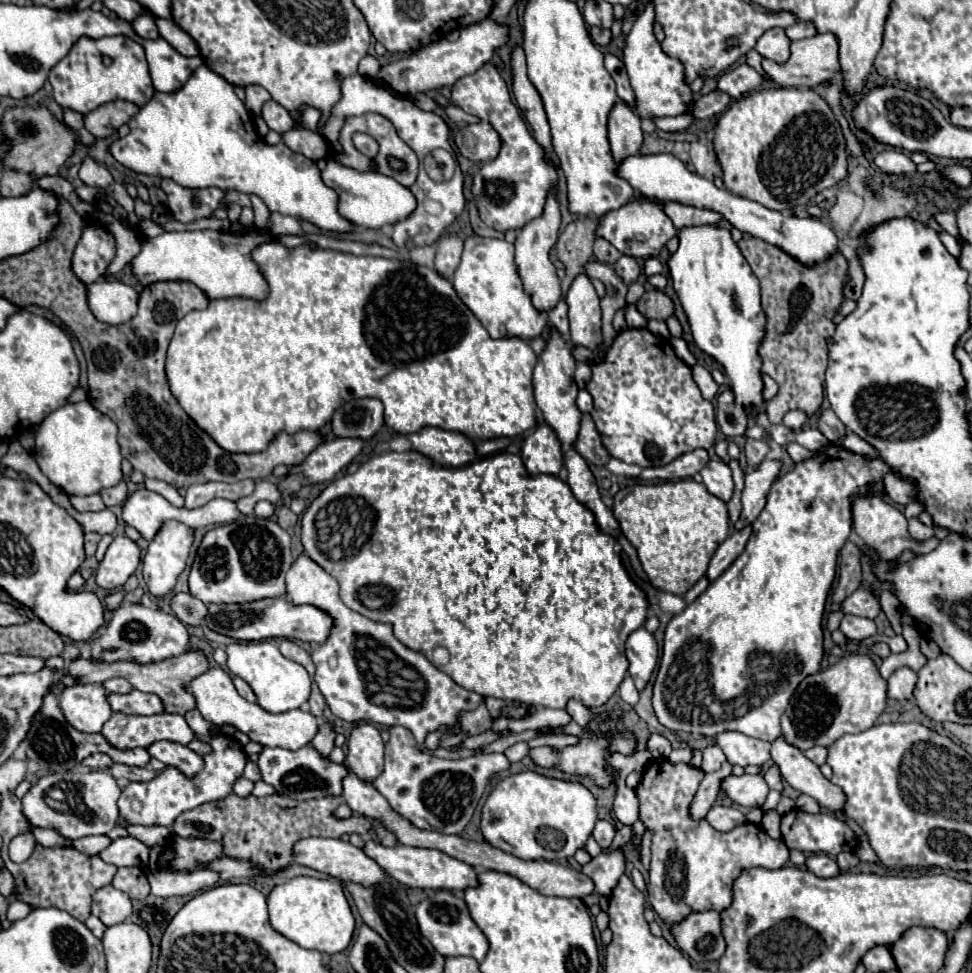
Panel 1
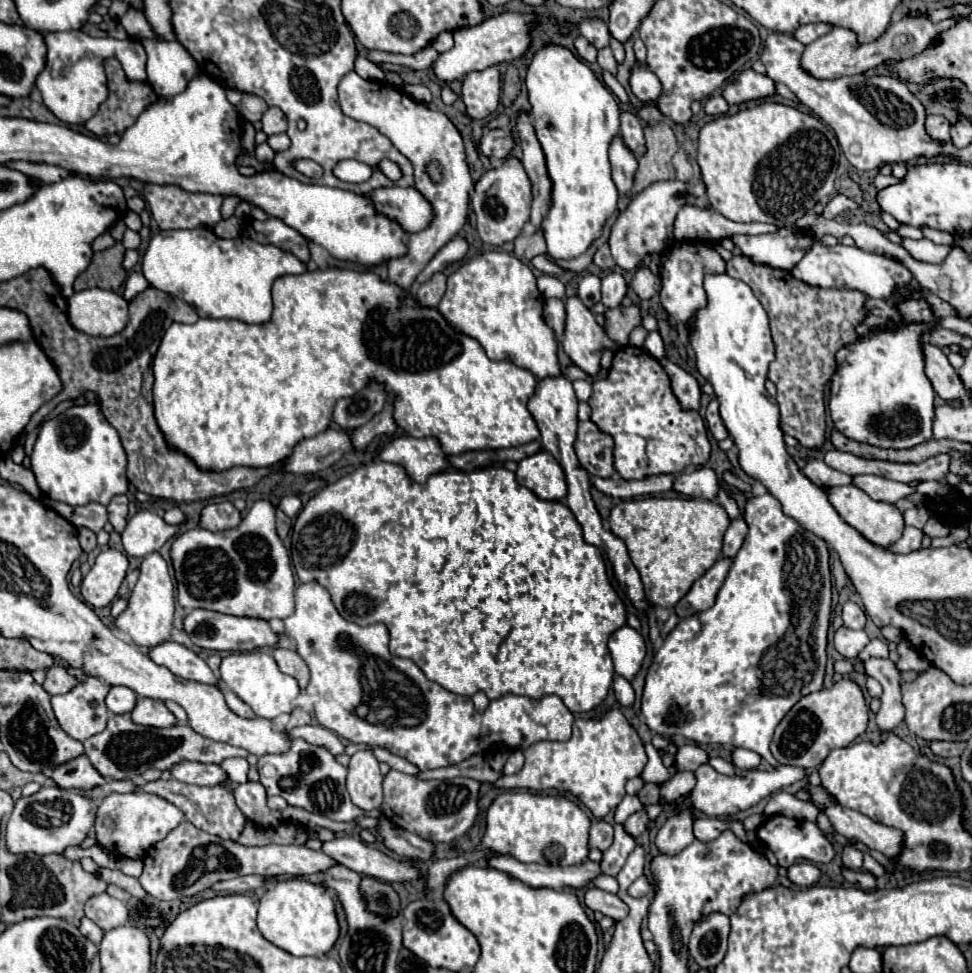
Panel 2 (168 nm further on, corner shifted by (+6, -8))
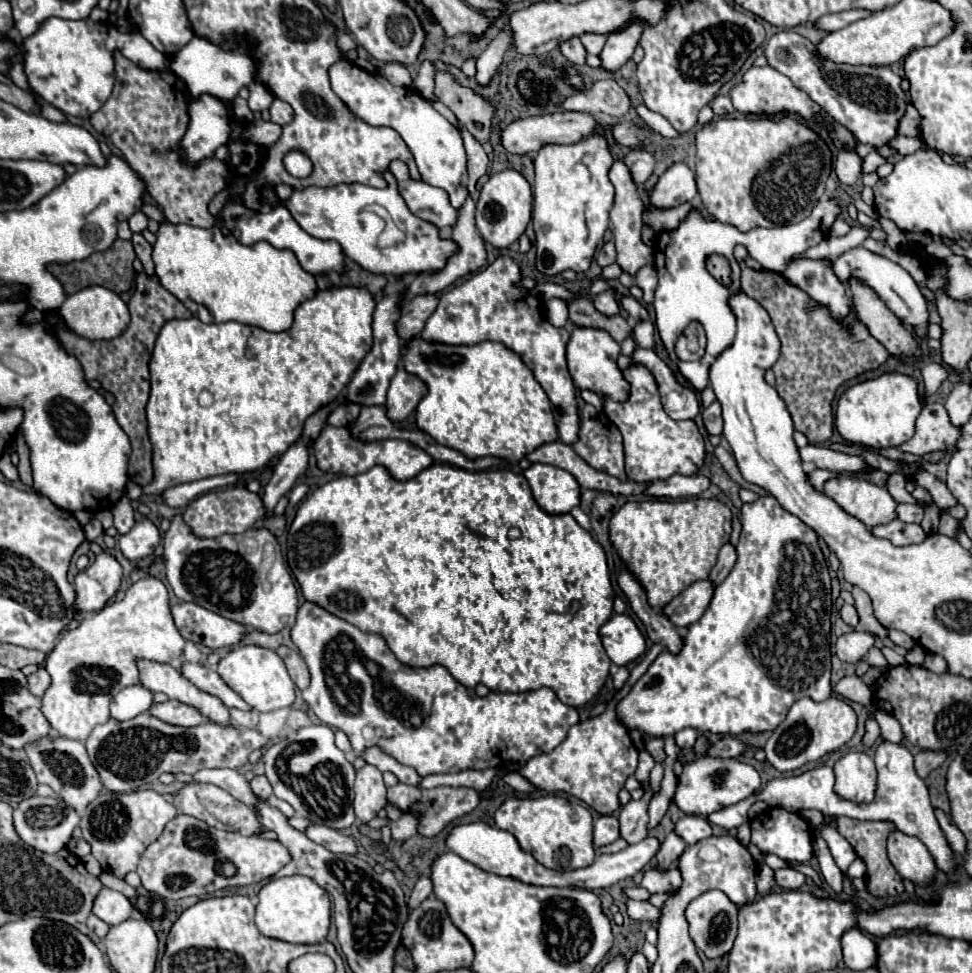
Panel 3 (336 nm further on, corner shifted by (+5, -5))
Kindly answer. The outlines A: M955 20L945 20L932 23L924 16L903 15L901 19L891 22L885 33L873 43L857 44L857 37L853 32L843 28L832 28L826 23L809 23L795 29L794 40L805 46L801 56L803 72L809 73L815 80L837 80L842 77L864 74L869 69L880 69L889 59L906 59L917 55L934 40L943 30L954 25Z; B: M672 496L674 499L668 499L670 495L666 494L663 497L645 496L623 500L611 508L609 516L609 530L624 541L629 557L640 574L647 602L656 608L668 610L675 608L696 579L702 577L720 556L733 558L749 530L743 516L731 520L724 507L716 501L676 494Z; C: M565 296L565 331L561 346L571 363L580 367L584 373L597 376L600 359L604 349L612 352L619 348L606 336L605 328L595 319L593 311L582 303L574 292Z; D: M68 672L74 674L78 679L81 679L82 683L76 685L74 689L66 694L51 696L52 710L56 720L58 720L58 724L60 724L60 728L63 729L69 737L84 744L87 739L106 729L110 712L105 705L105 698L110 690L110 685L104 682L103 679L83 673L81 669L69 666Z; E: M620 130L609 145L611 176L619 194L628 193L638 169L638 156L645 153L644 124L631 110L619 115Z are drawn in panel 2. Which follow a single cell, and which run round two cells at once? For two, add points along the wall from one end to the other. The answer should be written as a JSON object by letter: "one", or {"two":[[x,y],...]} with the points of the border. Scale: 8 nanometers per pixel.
{"A":{"two":[[833,28],[818,36],[804,45]]},"B":{"two":[[731,520],[722,537],[722,555]]},"C":"one","D":"one","E":{"two":[[619,133],[623,142],[637,156]]}}

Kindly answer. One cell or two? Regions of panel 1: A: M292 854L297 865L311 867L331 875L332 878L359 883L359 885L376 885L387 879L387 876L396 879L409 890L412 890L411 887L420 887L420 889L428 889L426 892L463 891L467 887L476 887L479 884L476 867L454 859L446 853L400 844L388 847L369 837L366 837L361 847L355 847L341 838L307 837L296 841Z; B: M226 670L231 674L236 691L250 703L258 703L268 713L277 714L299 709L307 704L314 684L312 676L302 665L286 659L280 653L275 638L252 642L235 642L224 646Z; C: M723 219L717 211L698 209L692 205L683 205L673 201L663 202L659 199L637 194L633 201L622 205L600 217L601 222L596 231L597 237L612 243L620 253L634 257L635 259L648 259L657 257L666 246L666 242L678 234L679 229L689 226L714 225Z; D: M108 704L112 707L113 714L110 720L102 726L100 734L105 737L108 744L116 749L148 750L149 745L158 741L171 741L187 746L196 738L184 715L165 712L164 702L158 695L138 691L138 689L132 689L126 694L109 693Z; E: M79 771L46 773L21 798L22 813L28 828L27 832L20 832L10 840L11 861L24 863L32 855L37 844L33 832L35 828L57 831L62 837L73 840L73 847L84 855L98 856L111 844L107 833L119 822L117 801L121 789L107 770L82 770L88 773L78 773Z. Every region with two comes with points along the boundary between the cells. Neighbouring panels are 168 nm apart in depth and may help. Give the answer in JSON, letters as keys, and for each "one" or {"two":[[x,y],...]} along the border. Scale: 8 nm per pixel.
{"A":{"two":[[360,848],[374,861],[387,875]]},"B":{"two":[[232,675],[239,676],[249,686],[257,702]]},"C":{"two":[[663,202],[663,211],[678,229]]},"D":{"two":[[113,712],[119,711],[138,715],[164,712]]},"E":{"two":[[106,835],[87,835],[73,840]]}}

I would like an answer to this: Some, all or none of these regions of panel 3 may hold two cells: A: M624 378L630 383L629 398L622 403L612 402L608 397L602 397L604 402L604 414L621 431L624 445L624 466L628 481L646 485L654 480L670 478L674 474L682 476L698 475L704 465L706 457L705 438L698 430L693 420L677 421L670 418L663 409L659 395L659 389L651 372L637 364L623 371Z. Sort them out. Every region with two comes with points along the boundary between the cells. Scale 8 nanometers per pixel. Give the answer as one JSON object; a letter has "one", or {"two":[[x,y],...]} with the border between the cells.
{"A":"one"}

